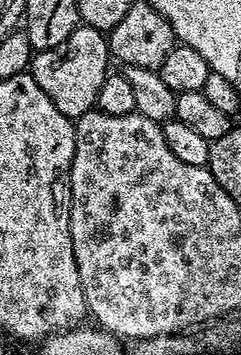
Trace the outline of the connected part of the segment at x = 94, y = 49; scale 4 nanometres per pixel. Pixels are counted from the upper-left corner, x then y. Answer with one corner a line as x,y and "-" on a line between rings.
81,23
80,27
66,38
66,42
54,46
50,50
35,53
30,65
30,74
46,98
62,110
70,118
79,118
82,114
96,108
98,90
102,90
102,82
110,71
110,53
108,51
108,38
90,25

